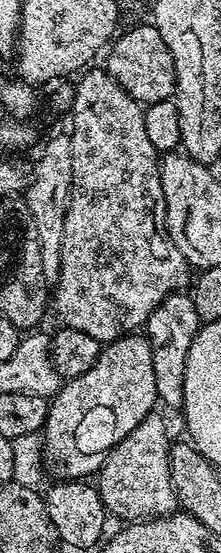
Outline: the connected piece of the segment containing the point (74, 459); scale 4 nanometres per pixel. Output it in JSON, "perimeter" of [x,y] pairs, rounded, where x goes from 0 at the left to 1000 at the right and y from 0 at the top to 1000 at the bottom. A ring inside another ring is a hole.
{"perimeter":[[[606,602],[566,606],[471,622],[412,667],[357,682],[281,691],[276,705],[240,716],[222,731],[222,745],[204,756],[195,774],[199,843],[258,857],[253,864],[276,870],[385,870],[434,861],[493,823],[493,814],[647,754],[665,754],[715,734],[710,705],[701,703],[701,667],[683,660],[683,624],[652,604]]]}

